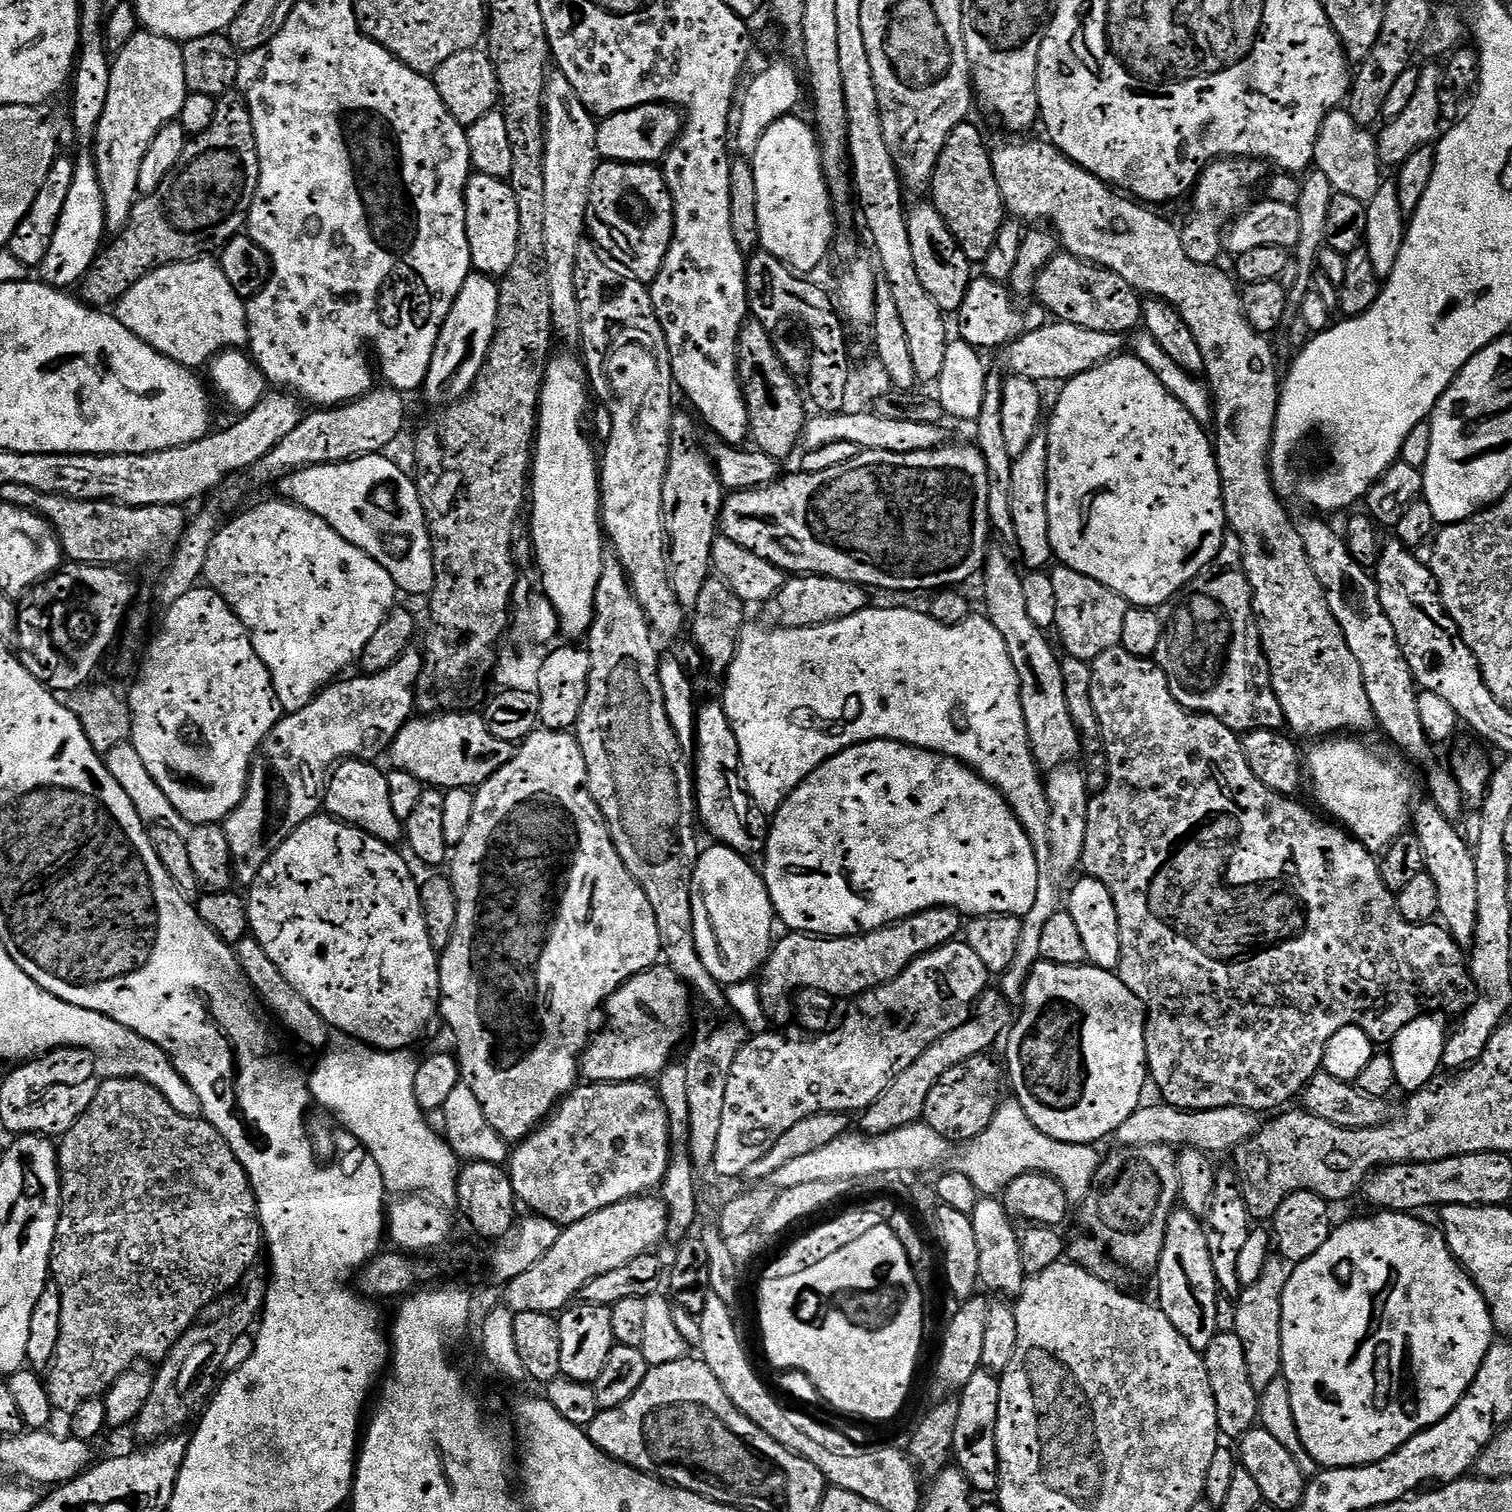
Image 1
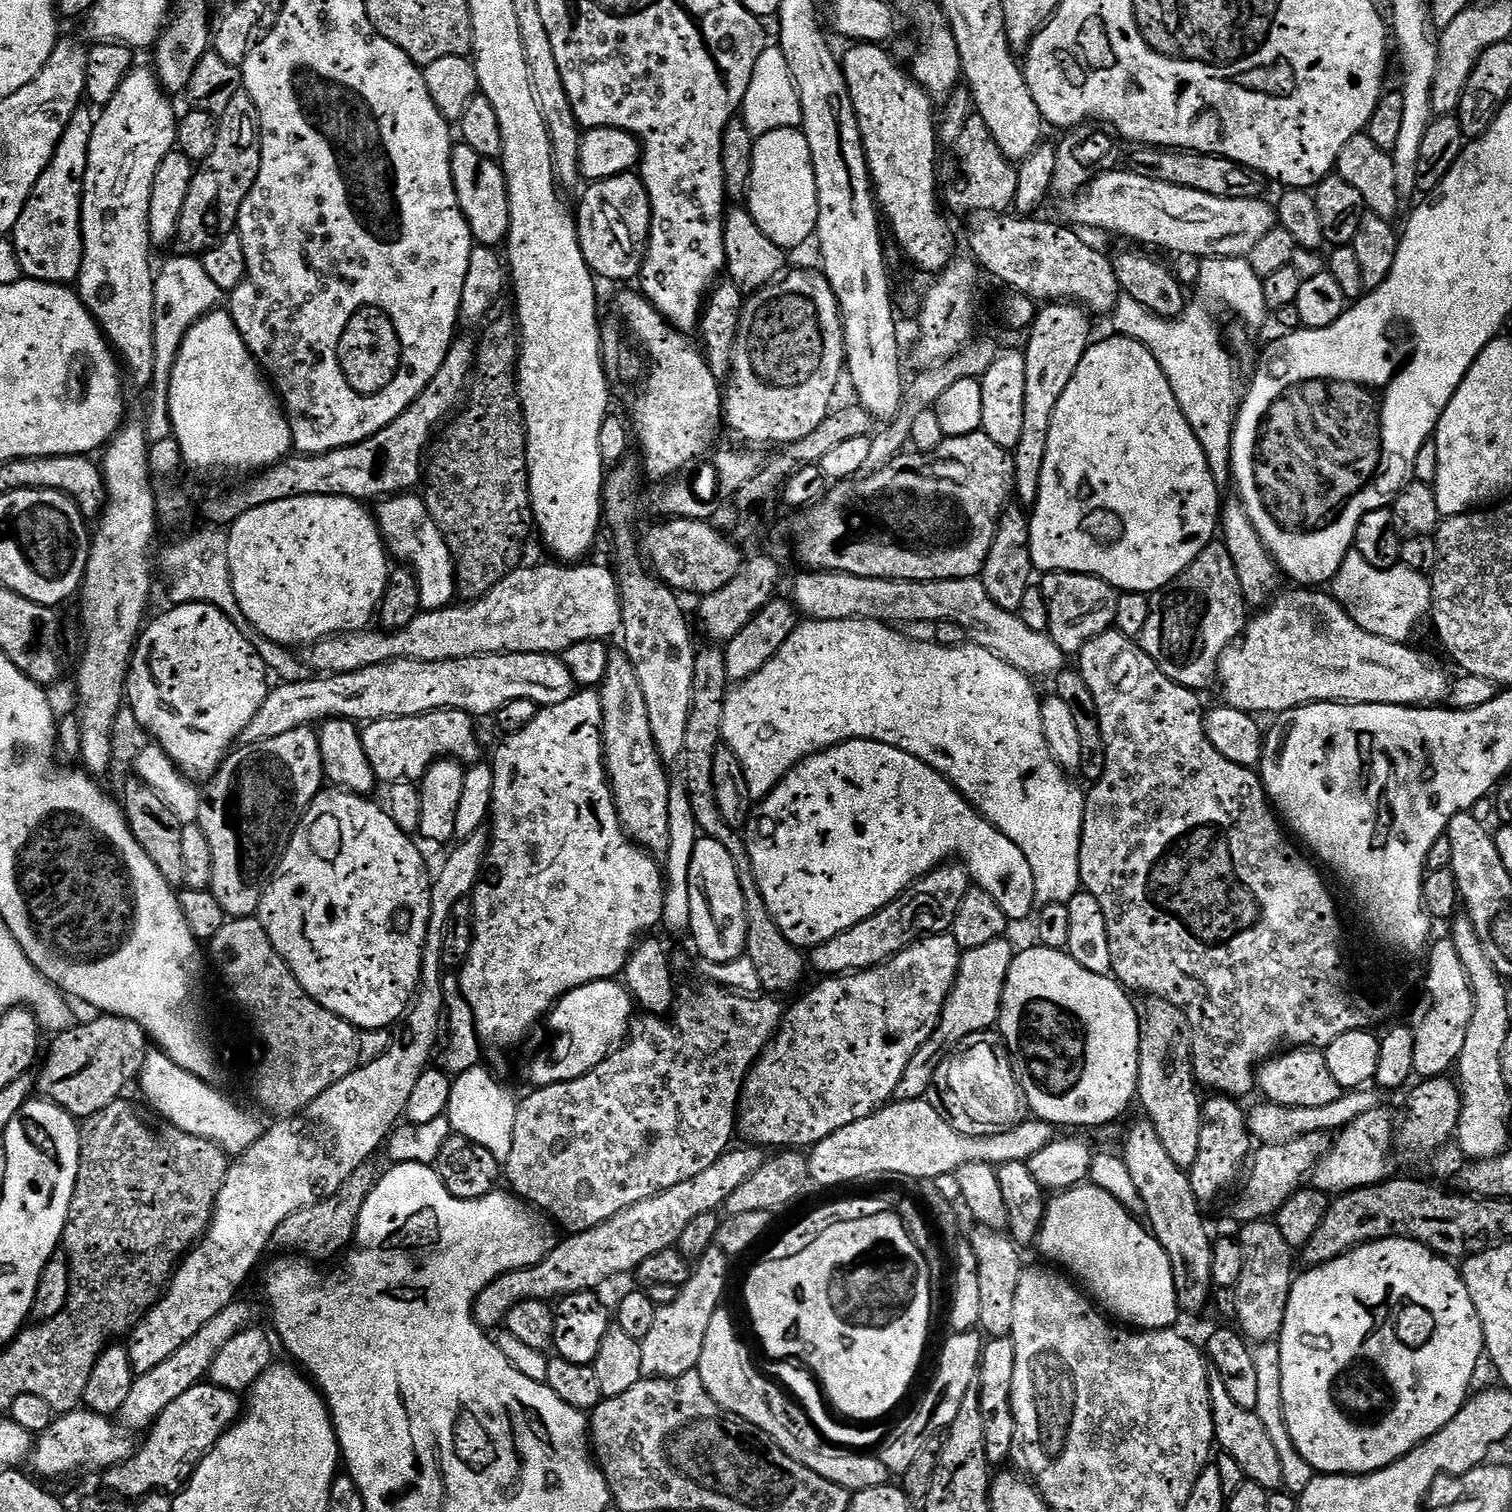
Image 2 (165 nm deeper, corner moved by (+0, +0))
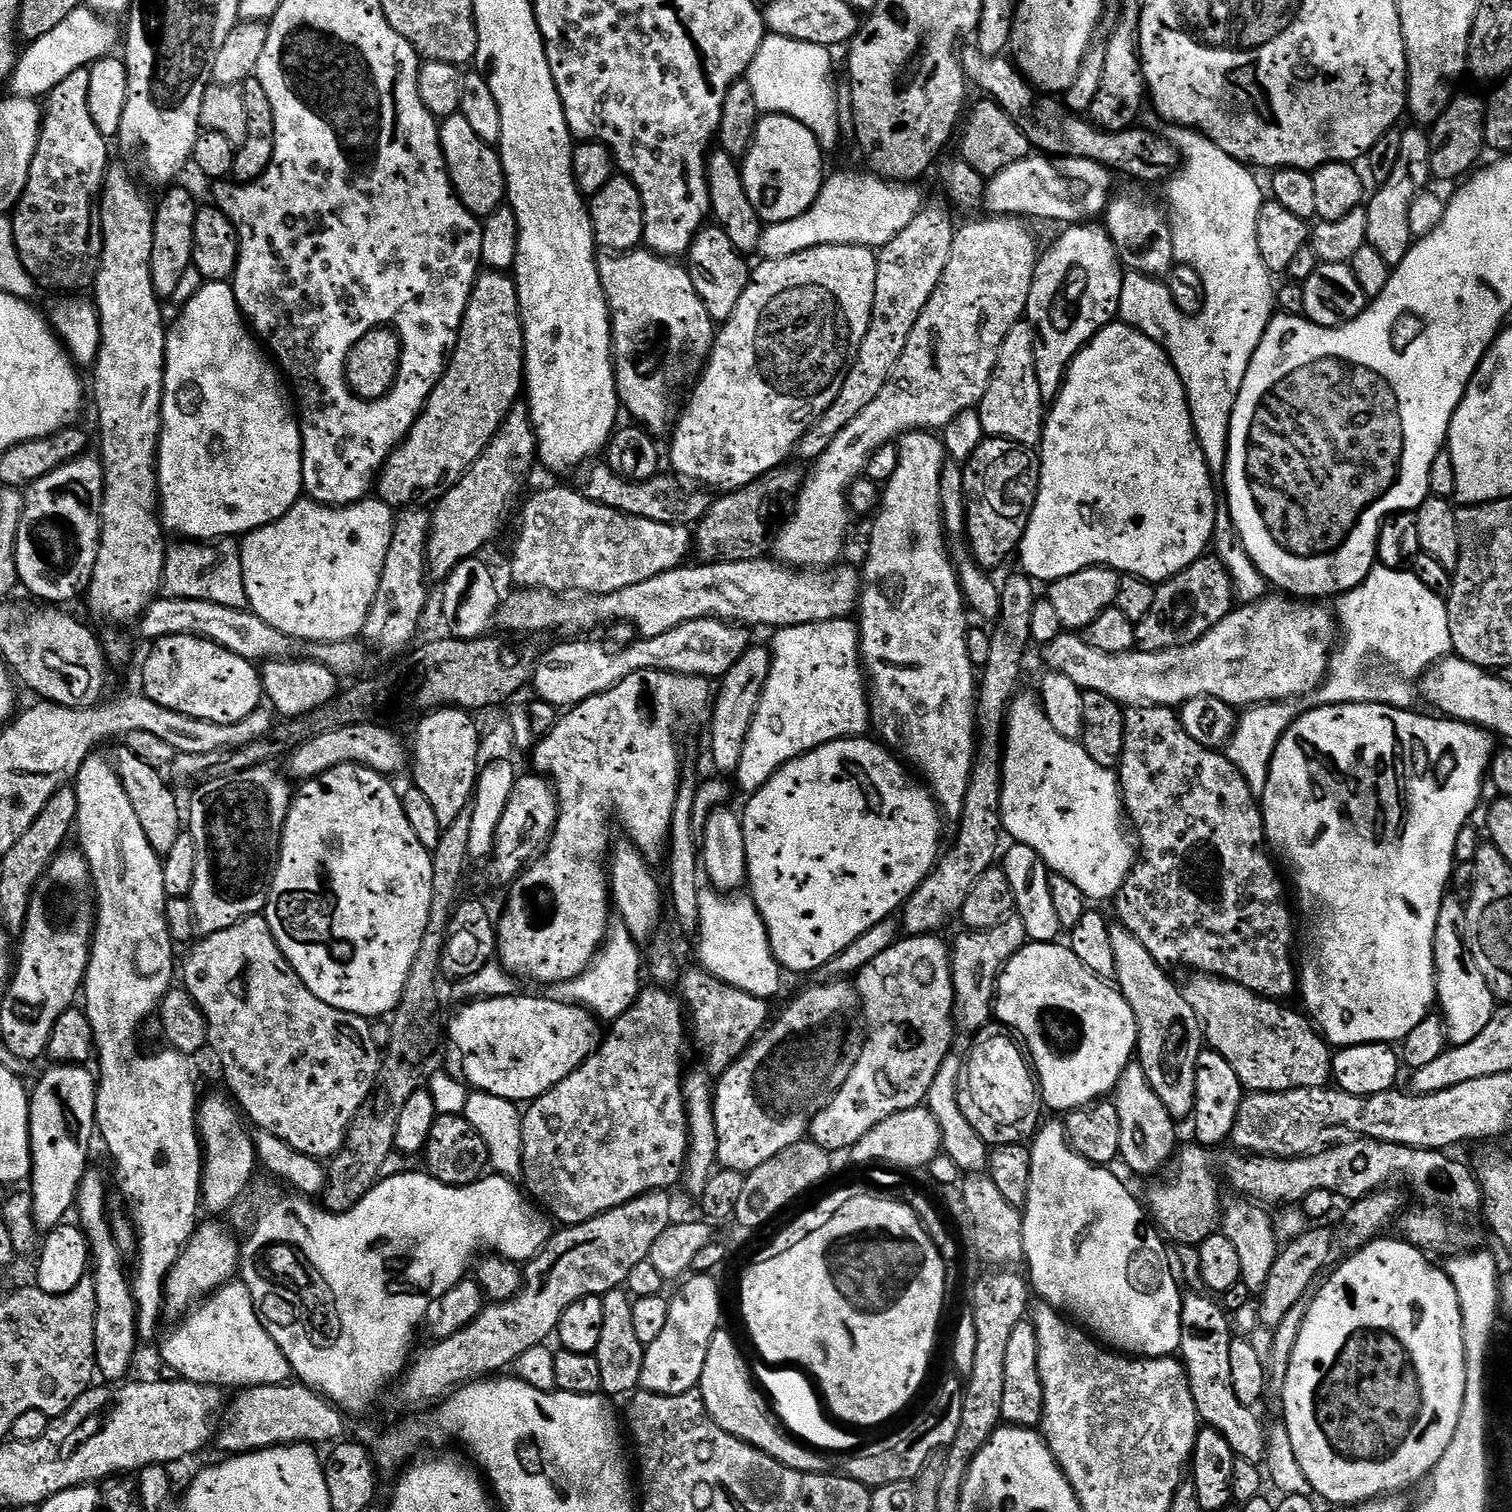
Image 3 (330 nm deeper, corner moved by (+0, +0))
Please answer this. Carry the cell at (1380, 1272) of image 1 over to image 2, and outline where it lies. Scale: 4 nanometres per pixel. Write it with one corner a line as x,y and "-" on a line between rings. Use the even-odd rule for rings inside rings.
1375,1240
1373,1244
1362,1244
1360,1247
1353,1248
1352,1251
1342,1254
1330,1262
1319,1264
1317,1268
1308,1268
1304,1272
1302,1276
1297,1275
1292,1281
1290,1298
1286,1302
1286,1318
1282,1322
1282,1330
1278,1337
1280,1365
1282,1366
1282,1402
1284,1403
1286,1426
1290,1430
1290,1438
1294,1438
1294,1446
1298,1450
1298,1454
1302,1454
1302,1458
1317,1473
1329,1476
1366,1476
1370,1472
1378,1472
1386,1466
1390,1466
1395,1460
1402,1459
1408,1452
1414,1451
1419,1444
1425,1444
1431,1436
1438,1434
1438,1430
1446,1427
1460,1413
1460,1409
1464,1407
1464,1401
1469,1399
1470,1391
1468,1392
1468,1387
1471,1386
1472,1379
1476,1376
1476,1367
1480,1364
1480,1356
1482,1360
1486,1352
1482,1322
1476,1316
1476,1307
1470,1298
1470,1290
1466,1290
1464,1285
1461,1269
1453,1261
1445,1260
1444,1257
1436,1255
1424,1244
1417,1243
1416,1240

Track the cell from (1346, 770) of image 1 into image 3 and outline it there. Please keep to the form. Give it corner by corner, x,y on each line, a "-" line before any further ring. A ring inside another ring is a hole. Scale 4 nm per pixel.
1322,704
1312,706
1309,712
1301,711
1297,715
1296,721
1284,731
1278,746
1274,750
1272,760
1268,764
1268,781
1262,793
1262,811
1264,813
1264,839
1267,847
1271,849
1277,857
1285,856
1292,863
1292,880
1300,887
1300,904
1304,909
1298,912
1298,916
1304,919
1304,929
1299,929
1298,936
1304,939
1304,945
1298,948
1298,996
1304,999
1303,1011
1310,1017
1311,1023
1315,1025
1321,1036
1328,1041
1333,1049
1349,1048
1355,1044
1387,1044
1395,1045
1403,1042
1433,1011
1436,999
1436,959
1434,958
1434,930
1438,926
1438,910
1440,903
1444,901
1448,879
1452,876
1454,869
1454,842
1458,842
1458,830
1462,830
1469,823
1473,810
1481,802
1481,792
1486,777
1490,772
1490,765
1494,755
1492,748
1493,733
1486,728
1479,728
1476,724
1463,724
1460,720
1449,720
1447,718
1437,718
1435,715
1423,716
1417,710
1406,708
1392,708
1388,704

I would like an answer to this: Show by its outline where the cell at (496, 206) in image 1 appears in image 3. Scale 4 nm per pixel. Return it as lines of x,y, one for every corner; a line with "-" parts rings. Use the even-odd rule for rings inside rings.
457,114
443,117
440,124
440,149
448,168
448,177
452,180
452,188
468,212
483,218
505,203
506,185
499,151
493,145
482,142
464,116

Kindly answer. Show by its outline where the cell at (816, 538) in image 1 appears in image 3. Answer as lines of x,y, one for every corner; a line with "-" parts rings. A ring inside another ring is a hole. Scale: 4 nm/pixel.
985,438
963,465
964,495
968,510
966,540
973,560
985,570
993,570
1020,547
1024,527
1036,501
1040,470
1035,455
1012,440

